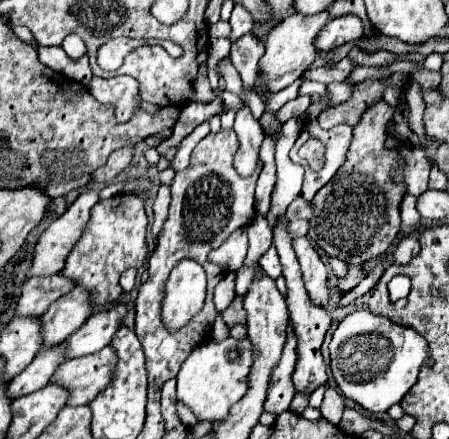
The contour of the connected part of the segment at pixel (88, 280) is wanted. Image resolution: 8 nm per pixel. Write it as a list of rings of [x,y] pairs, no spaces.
[[[121,193],[109,199],[99,201],[91,211],[91,221],[65,263],[61,271],[65,277],[77,281],[79,285],[93,289],[93,301],[97,305],[113,303],[121,297],[123,289],[119,285],[119,277],[127,269],[141,269],[149,255],[147,245],[147,197],[143,193]]]

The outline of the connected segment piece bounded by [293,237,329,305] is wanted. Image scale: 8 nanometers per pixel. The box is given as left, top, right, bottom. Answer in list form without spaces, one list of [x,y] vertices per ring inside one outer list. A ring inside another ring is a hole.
[[[295,237],[293,239],[293,249],[299,257],[305,287],[309,291],[309,297],[315,305],[327,305],[329,299],[329,289],[327,289],[327,269],[313,247],[313,243],[307,237]]]

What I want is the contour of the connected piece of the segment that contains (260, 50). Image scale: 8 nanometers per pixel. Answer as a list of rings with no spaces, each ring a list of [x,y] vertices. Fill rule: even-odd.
[[[247,33],[245,37],[239,37],[237,41],[231,43],[231,55],[229,57],[231,57],[235,69],[239,71],[241,81],[243,81],[243,89],[247,93],[253,91],[253,85],[257,79],[257,65],[261,61],[263,53],[265,53],[263,41],[259,41],[251,33]]]

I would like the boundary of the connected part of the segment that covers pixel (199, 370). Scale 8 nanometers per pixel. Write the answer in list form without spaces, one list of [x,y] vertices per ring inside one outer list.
[[[227,337],[221,343],[207,341],[193,349],[193,353],[185,359],[177,375],[177,399],[187,405],[199,421],[223,421],[229,409],[245,395],[247,391],[247,375],[251,367],[251,343],[235,341]]]

